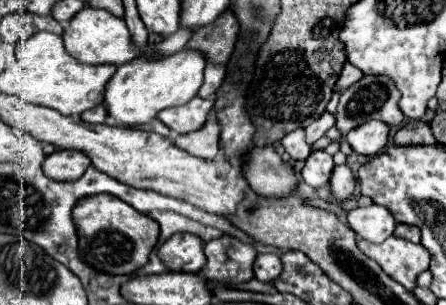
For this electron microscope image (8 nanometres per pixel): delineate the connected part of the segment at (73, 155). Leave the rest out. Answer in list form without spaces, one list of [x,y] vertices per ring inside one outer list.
[[[56,150],[42,162],[44,174],[54,180],[76,180],[88,166],[90,162],[80,150]]]

